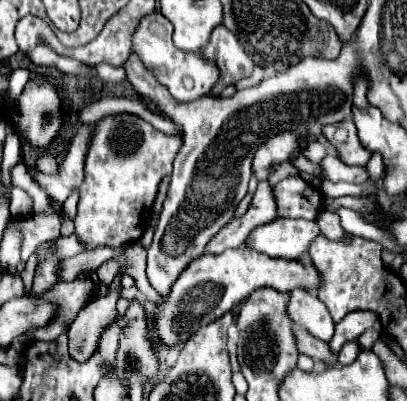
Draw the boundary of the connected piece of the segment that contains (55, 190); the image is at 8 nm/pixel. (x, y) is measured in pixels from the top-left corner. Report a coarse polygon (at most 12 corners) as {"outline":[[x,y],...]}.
{"outline":[[80,124],[56,174],[28,166],[32,180],[64,204],[84,180],[94,124]]}

